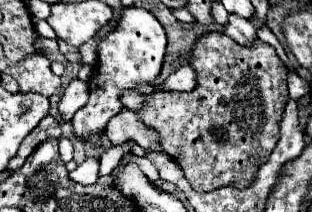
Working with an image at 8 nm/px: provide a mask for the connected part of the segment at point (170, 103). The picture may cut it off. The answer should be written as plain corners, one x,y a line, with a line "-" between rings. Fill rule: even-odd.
220,32
206,34
196,42
190,66
198,74
196,90
150,94
146,96
146,106
136,114
150,128
158,130
162,148
180,164
196,192
212,192
222,186
248,188
280,140
280,120
288,102
288,68
276,50
262,40
256,40
254,48
244,48

